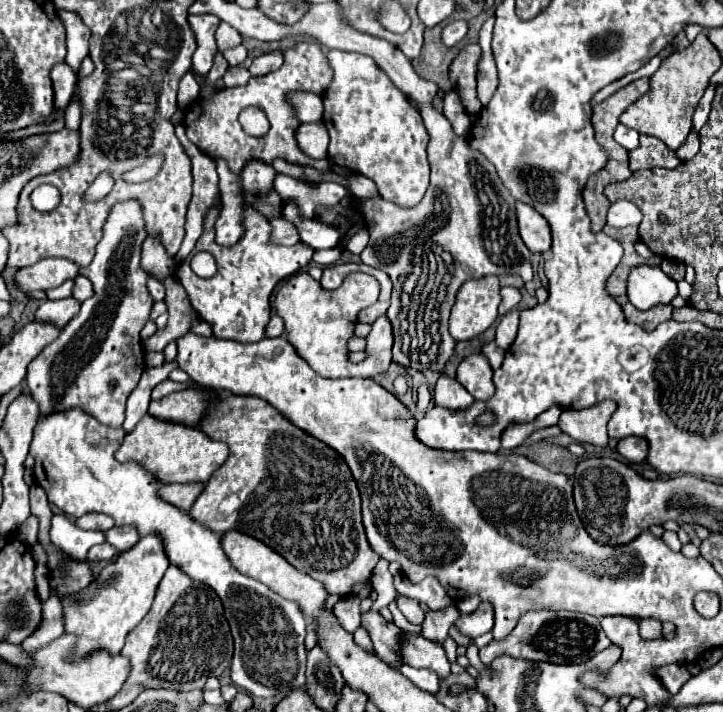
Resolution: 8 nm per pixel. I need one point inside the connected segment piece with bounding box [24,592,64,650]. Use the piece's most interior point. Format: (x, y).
(52, 626)

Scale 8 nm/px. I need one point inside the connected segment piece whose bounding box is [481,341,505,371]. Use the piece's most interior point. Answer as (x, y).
(495, 355)

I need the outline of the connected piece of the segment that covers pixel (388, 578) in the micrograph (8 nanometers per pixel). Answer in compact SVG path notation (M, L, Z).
M380 560L374 568L374 574L370 576L370 584L372 588L378 592L378 598L372 606L372 610L380 610L382 606L388 606L394 598L396 598L396 590L394 590L394 578L388 570L388 562Z

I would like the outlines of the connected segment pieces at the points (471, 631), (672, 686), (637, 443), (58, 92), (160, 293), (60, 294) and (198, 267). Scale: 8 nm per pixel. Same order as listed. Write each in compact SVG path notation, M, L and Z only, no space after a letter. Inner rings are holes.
M480 602L478 610L472 612L470 616L462 616L456 620L456 626L460 632L464 632L468 638L478 638L480 634L486 634L494 626L494 608L490 602Z
M672 664L672 666L662 666L662 668L656 668L654 674L658 676L658 680L662 682L662 686L670 692L670 694L676 694L682 684L690 678L690 672L686 670L684 664Z
M628 436L618 442L618 452L628 460L628 462L644 462L648 454L648 444L644 438L638 436Z
M62 62L62 64L56 64L52 68L52 82L54 82L54 98L56 98L56 110L66 110L66 106L70 104L72 100L72 94L74 94L74 88L76 88L76 74L72 72L72 68Z
M154 276L148 278L148 292L154 296L154 300L164 300L164 296L166 296L164 284L158 278L154 278Z
M68 280L66 284L62 284L62 286L54 288L54 290L48 290L46 296L48 296L50 300L56 300L56 298L68 298L68 296L72 296L72 286L74 286L74 282Z
M199 252L191 260L191 268L202 278L210 278L217 272L214 257L208 252Z

